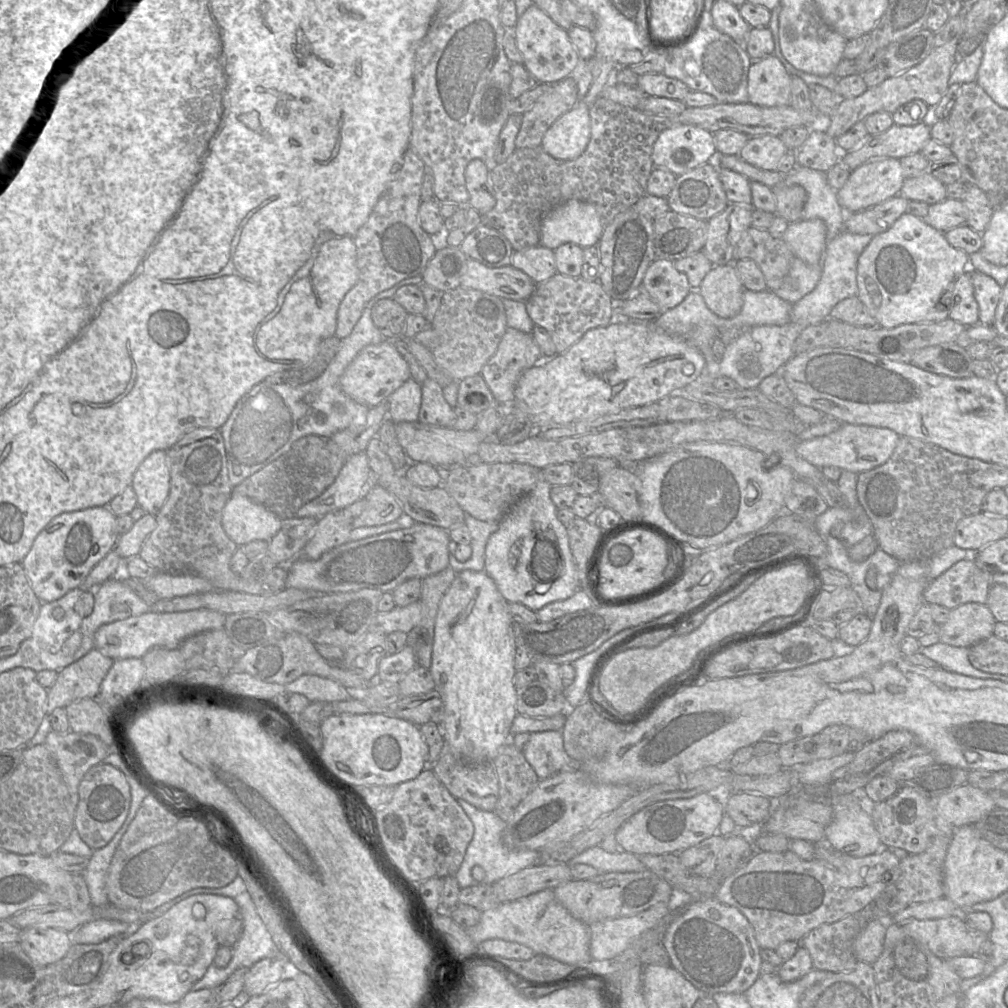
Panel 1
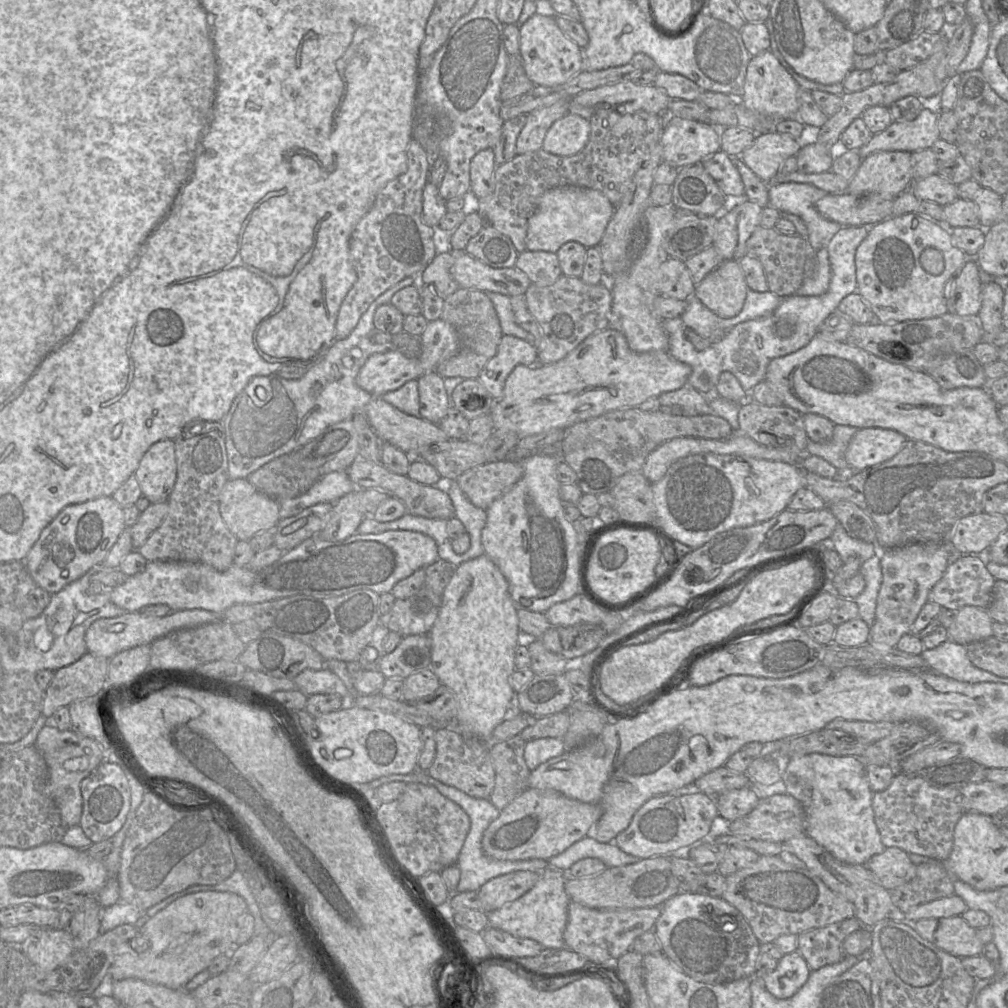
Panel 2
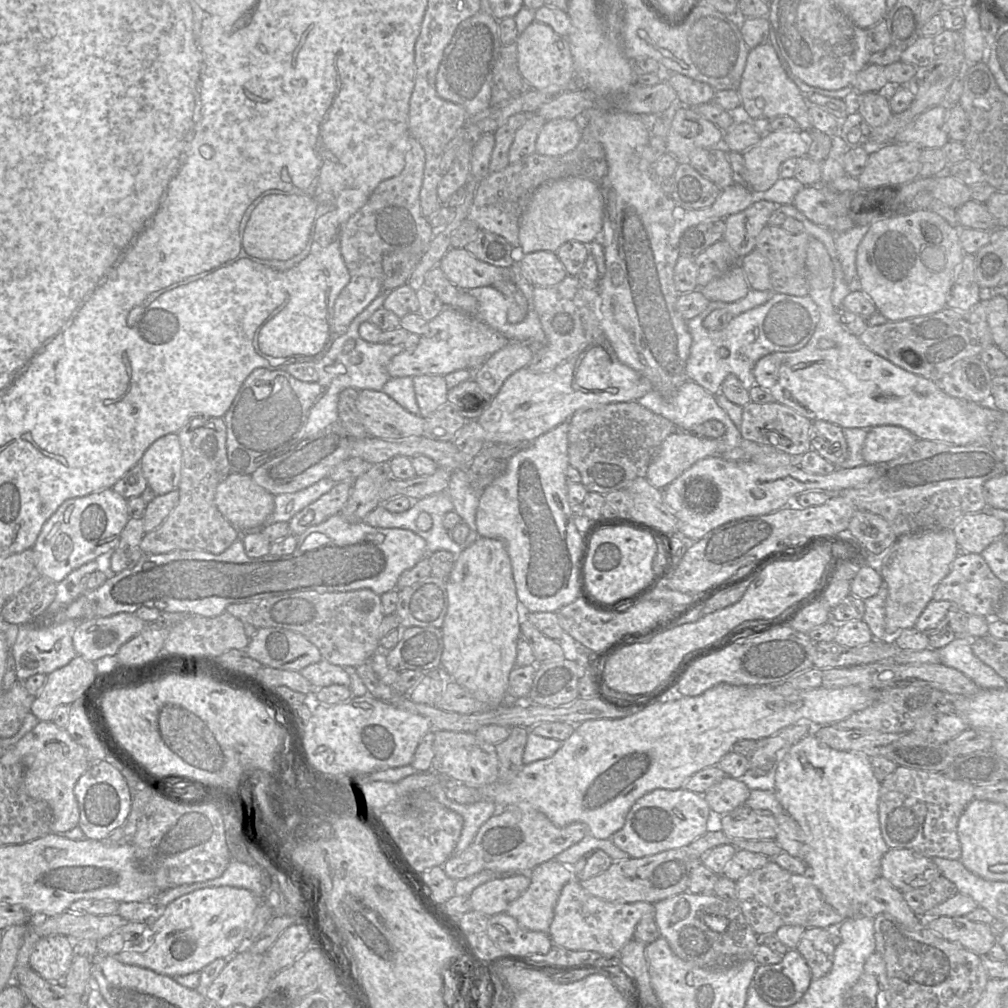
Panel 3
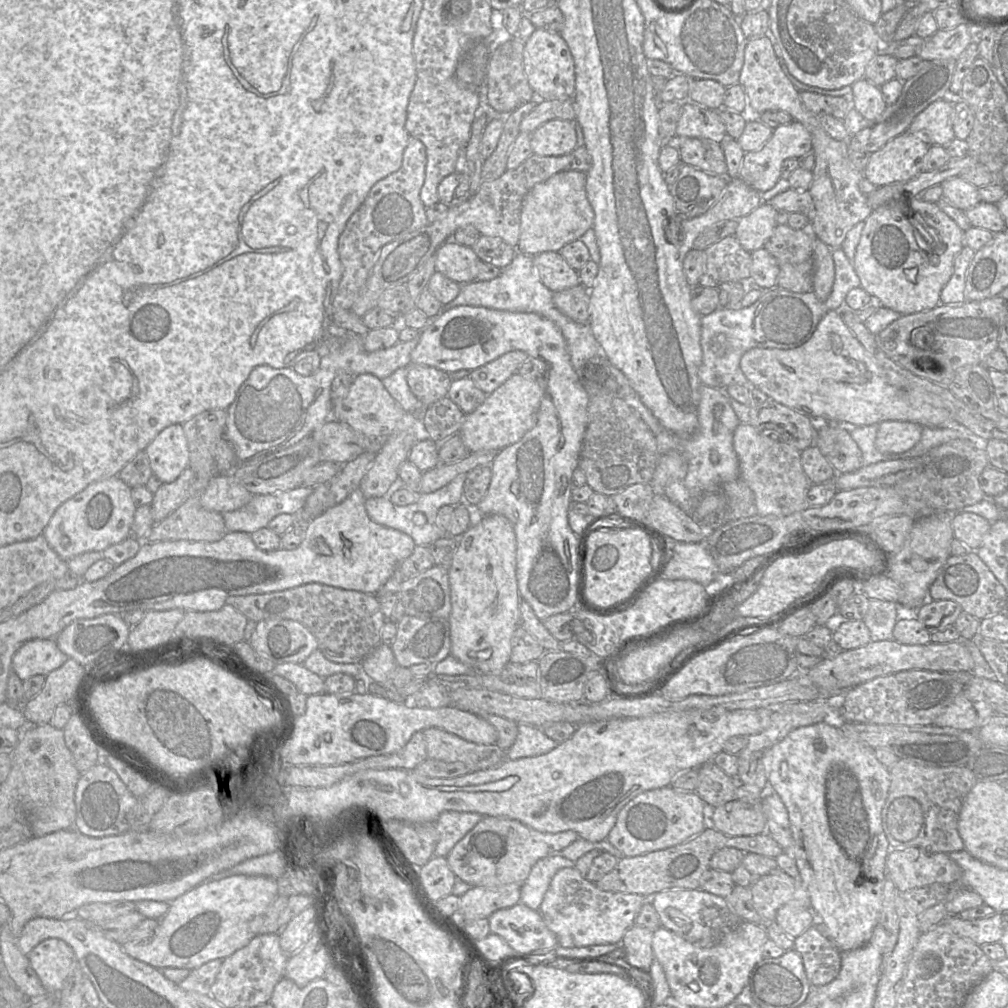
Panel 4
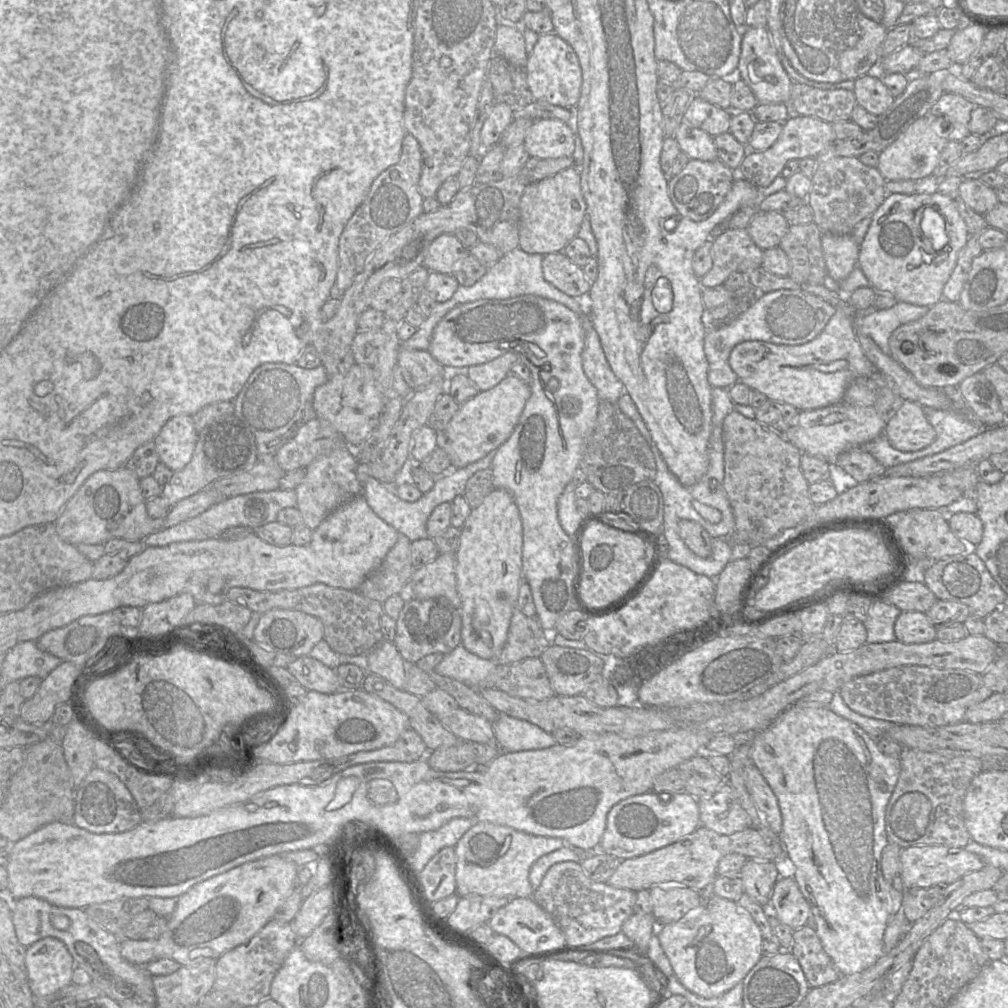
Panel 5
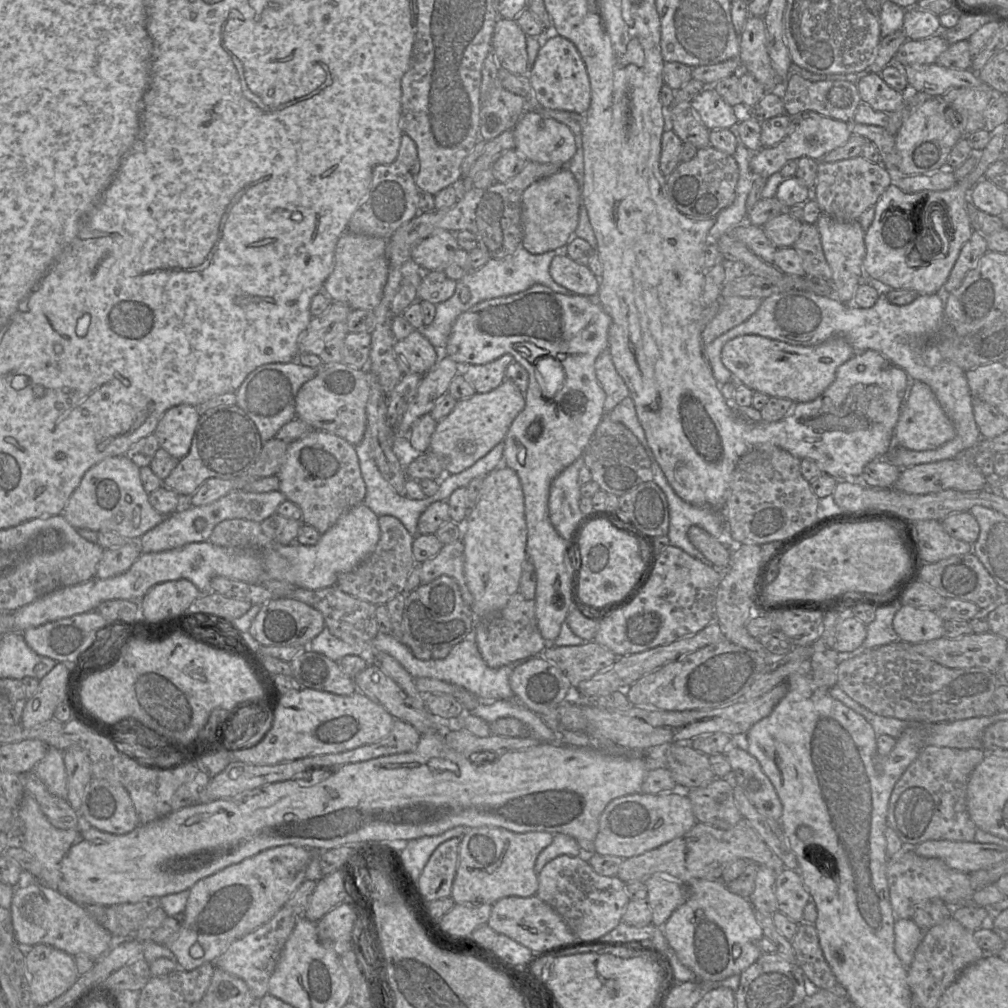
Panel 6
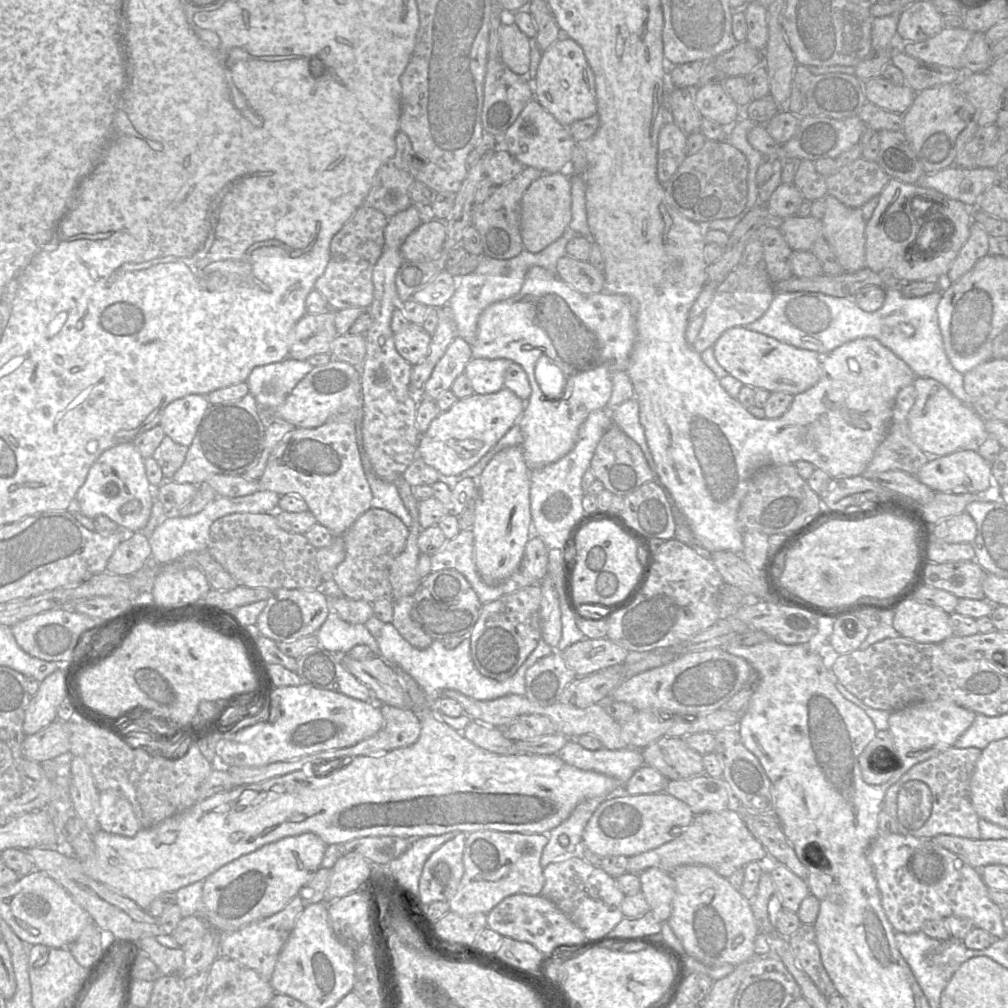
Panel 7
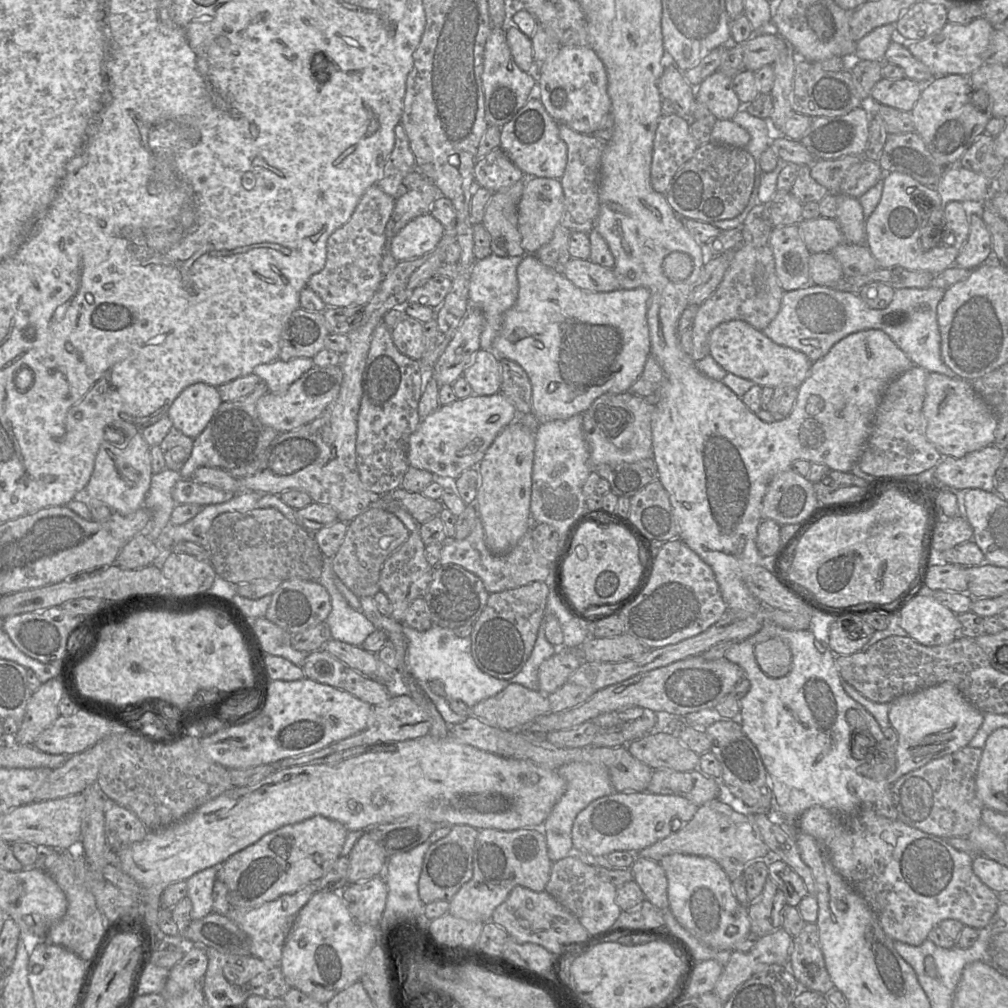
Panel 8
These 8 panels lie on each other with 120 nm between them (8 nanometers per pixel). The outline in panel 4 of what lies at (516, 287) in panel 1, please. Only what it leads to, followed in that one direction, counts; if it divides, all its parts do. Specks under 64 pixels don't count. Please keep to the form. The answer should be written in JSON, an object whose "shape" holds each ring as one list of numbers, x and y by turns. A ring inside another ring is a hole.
{"shape":[[453,240,445,241,435,252,435,269,458,284,475,281,477,264,481,261,471,247,460,245]]}

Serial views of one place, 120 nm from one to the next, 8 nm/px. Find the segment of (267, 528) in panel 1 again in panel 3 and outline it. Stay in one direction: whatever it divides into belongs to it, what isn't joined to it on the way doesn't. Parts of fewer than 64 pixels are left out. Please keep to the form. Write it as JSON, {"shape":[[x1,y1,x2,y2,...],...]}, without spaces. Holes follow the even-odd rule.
{"shape":[[230,473,217,486,214,503,238,531,256,531,273,512,274,495,258,486,251,475]]}

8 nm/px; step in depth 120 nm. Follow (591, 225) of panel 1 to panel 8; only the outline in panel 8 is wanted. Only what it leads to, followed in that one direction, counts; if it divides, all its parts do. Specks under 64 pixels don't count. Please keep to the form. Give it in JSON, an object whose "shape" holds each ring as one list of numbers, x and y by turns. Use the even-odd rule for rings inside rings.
{"shape":[[528,177,518,203,518,228,521,234,521,246,528,254,535,254,553,237,558,224,566,216,564,192,560,180]]}

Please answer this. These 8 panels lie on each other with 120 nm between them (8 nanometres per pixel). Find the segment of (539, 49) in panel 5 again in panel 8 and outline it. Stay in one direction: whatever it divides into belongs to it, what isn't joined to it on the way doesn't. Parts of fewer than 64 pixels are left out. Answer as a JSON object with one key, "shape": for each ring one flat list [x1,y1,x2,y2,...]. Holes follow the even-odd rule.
{"shape":[[561,46,545,63,536,95,548,114,559,124,582,134,593,134,611,111,608,76,597,53,589,46]]}

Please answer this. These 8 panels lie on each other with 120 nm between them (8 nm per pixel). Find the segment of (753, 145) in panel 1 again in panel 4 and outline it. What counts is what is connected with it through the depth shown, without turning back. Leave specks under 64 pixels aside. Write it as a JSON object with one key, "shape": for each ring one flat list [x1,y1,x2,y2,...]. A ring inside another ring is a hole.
{"shape":[[793,120,774,128,771,138,758,150,745,152,740,165,739,178,760,193,772,189,781,178,782,164,786,159,800,159,812,151,812,140,808,130]]}

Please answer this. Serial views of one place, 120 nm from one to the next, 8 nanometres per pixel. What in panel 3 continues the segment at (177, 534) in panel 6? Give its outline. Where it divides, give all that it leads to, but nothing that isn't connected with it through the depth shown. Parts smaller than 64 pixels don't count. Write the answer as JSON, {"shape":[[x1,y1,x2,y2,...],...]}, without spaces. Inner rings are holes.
{"shape":[[327,477,300,491,274,495,274,510,256,531,261,531,264,526,275,522,290,521,296,513,329,492,335,484,333,480]]}

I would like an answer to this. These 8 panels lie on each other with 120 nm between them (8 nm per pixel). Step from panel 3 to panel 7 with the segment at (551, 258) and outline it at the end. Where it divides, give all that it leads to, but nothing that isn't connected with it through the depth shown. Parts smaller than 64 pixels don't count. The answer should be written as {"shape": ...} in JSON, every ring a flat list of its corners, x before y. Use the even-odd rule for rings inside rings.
{"shape":[[565,255,558,260,557,275,570,287,584,295,604,291,604,274,589,261,580,261]]}

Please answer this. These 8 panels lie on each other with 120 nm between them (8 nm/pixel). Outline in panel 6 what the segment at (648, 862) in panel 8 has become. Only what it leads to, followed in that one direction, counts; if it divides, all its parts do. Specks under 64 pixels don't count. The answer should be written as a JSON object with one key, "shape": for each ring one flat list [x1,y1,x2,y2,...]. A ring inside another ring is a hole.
{"shape":[[652,875,644,883,652,911,652,924,663,927,674,910,687,900,687,885,671,875]]}

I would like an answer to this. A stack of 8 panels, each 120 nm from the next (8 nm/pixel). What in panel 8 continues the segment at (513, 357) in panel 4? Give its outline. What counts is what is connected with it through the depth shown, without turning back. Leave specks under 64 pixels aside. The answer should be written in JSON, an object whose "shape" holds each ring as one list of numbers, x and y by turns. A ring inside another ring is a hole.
{"shape":[[478,350,462,375,472,388,472,394,492,395,500,392,502,366,493,350]]}

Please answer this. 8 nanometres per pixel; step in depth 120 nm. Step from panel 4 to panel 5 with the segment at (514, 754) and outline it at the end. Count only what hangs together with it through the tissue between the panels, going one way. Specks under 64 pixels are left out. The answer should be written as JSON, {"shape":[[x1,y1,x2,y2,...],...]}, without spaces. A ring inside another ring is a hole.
{"shape":[[499,713,492,727,495,733,494,742,501,752,538,750,557,744,552,734,535,724,504,713]]}

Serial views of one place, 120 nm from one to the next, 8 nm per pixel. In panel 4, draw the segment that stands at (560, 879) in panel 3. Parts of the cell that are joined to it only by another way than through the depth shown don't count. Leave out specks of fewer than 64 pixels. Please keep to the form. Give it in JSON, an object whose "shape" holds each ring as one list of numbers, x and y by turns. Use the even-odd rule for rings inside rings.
{"shape":[[560,855,538,860,521,886,520,902,538,910,554,875,562,868,575,867,575,862]]}

